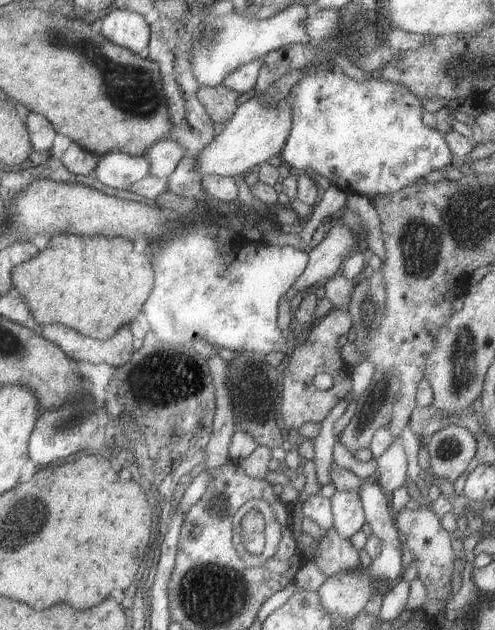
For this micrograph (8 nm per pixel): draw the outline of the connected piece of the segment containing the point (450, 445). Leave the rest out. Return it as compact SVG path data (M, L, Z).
M446 425L428 436L425 448L429 456L428 470L432 476L454 483L472 461L476 440L466 428Z

